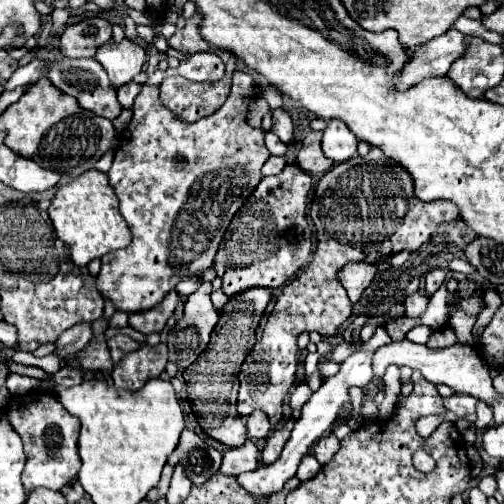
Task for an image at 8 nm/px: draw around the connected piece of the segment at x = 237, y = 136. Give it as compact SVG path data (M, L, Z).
M172 68L166 72L156 70L142 86L134 100L134 116L126 128L126 134L122 134L120 150L116 150L108 172L110 186L120 200L120 212L132 232L130 246L104 256L102 270L96 276L98 292L116 306L116 312L136 314L150 310L160 304L160 300L174 290L180 280L200 278L214 266L214 256L232 216L260 182L260 168L270 156L264 144L264 132L246 124L248 104L256 98L254 78L250 74L236 70L232 74L232 90L222 108L196 124L180 122L174 112L158 100L158 86L168 74L172 74Z

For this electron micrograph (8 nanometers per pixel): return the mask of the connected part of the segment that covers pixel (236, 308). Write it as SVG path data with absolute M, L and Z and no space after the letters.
M260 286L248 288L248 290L228 298L228 302L224 304L224 310L220 314L220 320L210 336L206 350L182 374L188 384L188 392L190 392L188 398L190 400L196 400L196 396L198 396L196 392L208 392L208 386L210 386L210 392L214 392L214 388L212 388L214 384L218 386L222 382L232 382L232 384L238 382L240 366L246 360L248 352L256 344L256 328L266 312L270 298L272 298L272 288L260 288Z

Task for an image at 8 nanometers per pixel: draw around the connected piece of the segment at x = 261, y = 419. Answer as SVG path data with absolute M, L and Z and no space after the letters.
M254 410L248 416L246 426L248 426L248 436L252 436L252 438L264 438L270 432L270 428L272 428L268 416L264 412L260 412L260 410Z

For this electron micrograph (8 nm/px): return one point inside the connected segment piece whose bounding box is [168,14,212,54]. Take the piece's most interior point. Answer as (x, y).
(188, 40)

